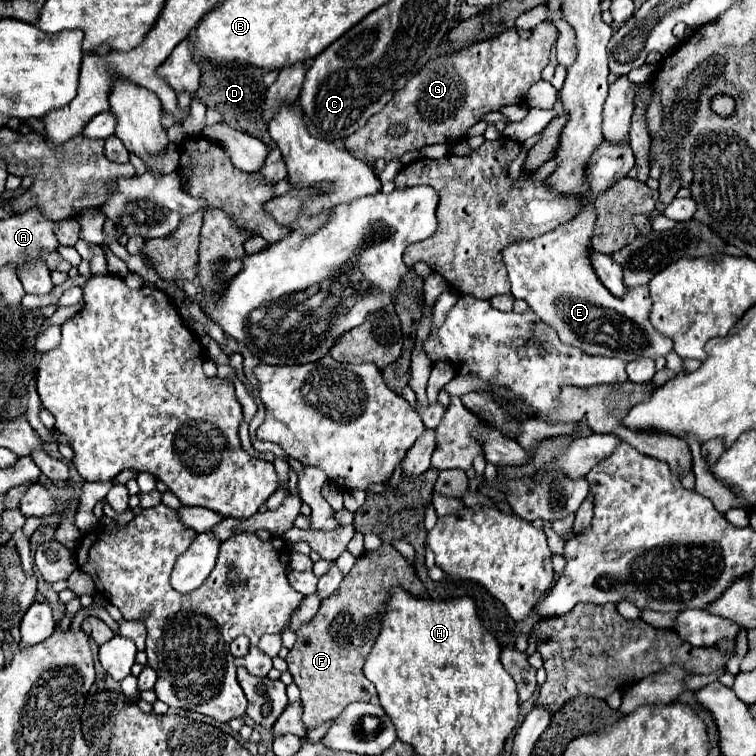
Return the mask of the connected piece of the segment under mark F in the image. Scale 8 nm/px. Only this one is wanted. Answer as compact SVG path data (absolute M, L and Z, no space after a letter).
M383 542L377 552L365 552L357 558L355 566L341 582L341 588L325 598L315 618L297 630L297 642L285 660L301 690L303 722L309 730L337 718L347 704L367 702L375 694L373 684L363 674L363 664L379 634L379 612L383 616L393 586L403 586L411 594L429 598L407 560L385 560Z

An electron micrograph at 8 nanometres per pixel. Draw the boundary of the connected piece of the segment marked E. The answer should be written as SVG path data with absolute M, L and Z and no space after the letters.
M587 206L571 222L533 240L507 246L503 262L509 272L511 294L525 300L531 310L559 334L563 344L581 348L587 354L611 356L623 362L637 360L637 356L653 360L667 356L673 350L673 342L657 332L649 322L649 286L641 284L637 288L629 288L625 296L617 298L597 280L587 258L593 228L595 208Z

